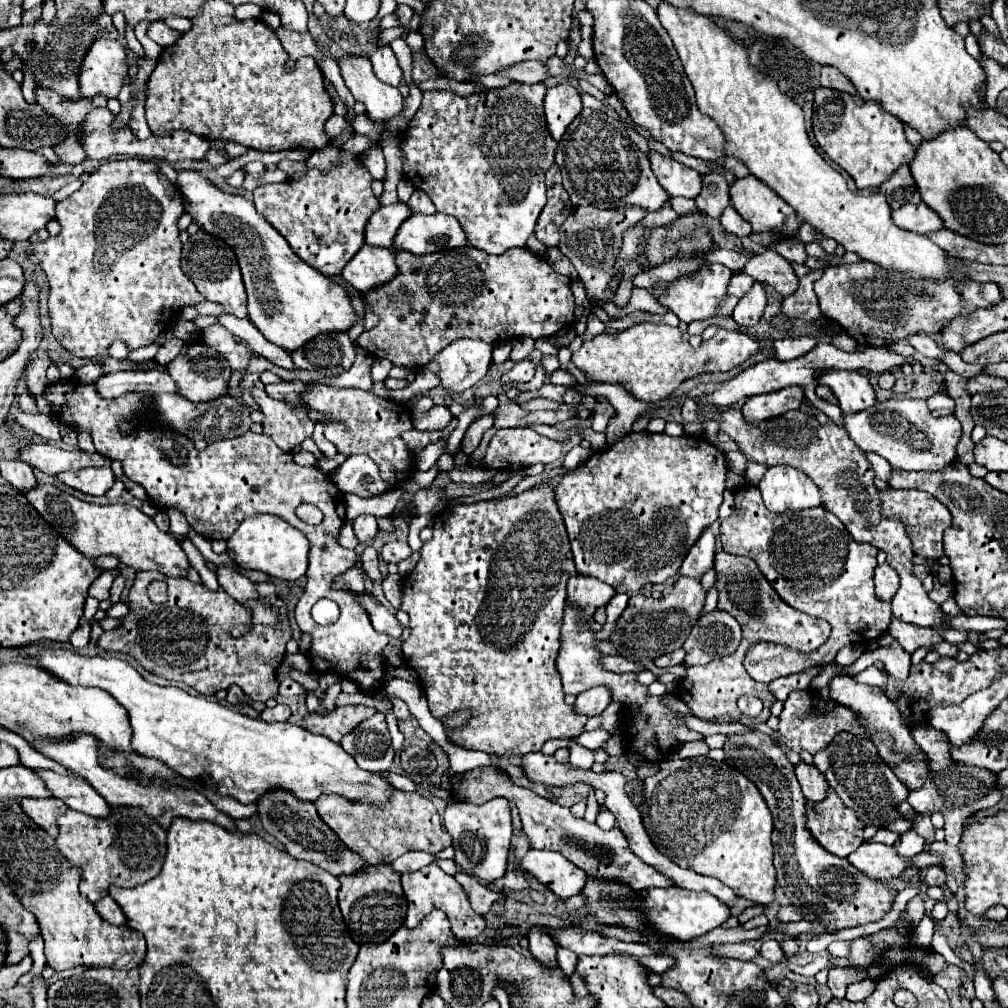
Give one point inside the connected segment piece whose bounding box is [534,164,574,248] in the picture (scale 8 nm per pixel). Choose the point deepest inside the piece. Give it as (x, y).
(558, 208)

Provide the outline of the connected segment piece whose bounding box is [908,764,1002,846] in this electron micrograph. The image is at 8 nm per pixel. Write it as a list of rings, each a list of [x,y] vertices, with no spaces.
[[[952,764],[948,768],[948,772],[934,772],[934,780],[932,780],[932,772],[928,774],[928,780],[924,782],[922,790],[914,790],[908,796],[908,804],[924,814],[930,816],[932,812],[942,812],[946,818],[944,824],[944,832],[946,832],[946,842],[950,846],[958,846],[960,838],[962,838],[962,826],[964,820],[972,814],[976,814],[978,810],[984,808],[992,808],[998,804],[1002,792],[996,786],[996,774],[986,770],[986,768],[976,768],[976,766],[966,766],[966,764]]]

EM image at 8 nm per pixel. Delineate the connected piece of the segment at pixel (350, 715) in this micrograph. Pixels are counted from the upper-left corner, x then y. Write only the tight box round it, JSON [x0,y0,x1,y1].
[300,706,376,742]

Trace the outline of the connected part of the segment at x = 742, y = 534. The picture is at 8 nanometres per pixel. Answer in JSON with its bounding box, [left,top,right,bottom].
[720,486,892,682]

